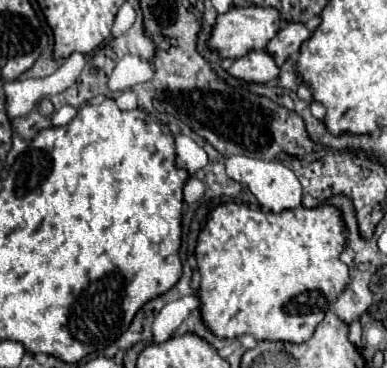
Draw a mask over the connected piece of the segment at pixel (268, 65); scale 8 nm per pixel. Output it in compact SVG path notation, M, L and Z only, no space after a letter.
M256 50L234 60L226 72L244 82L266 84L266 82L276 80L280 70L278 66L274 66L274 60L270 58L270 54L266 54L264 50Z

